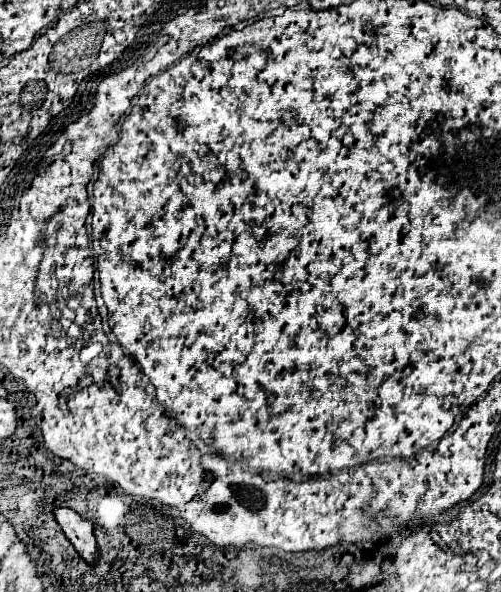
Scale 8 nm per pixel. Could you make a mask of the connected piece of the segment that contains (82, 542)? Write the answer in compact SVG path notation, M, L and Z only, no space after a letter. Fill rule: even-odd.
M55 507L53 515L55 515L55 521L61 525L63 533L67 535L67 539L71 539L77 553L87 563L93 563L97 559L97 545L95 545L91 521L83 519L77 511L69 507Z

